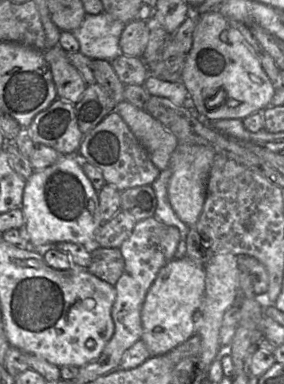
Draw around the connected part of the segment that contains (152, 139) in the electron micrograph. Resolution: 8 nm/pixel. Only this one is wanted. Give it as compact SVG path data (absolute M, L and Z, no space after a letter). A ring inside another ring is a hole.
M127 101L116 105L116 112L146 148L154 165L160 171L167 169L170 158L179 144L175 135L144 109Z

